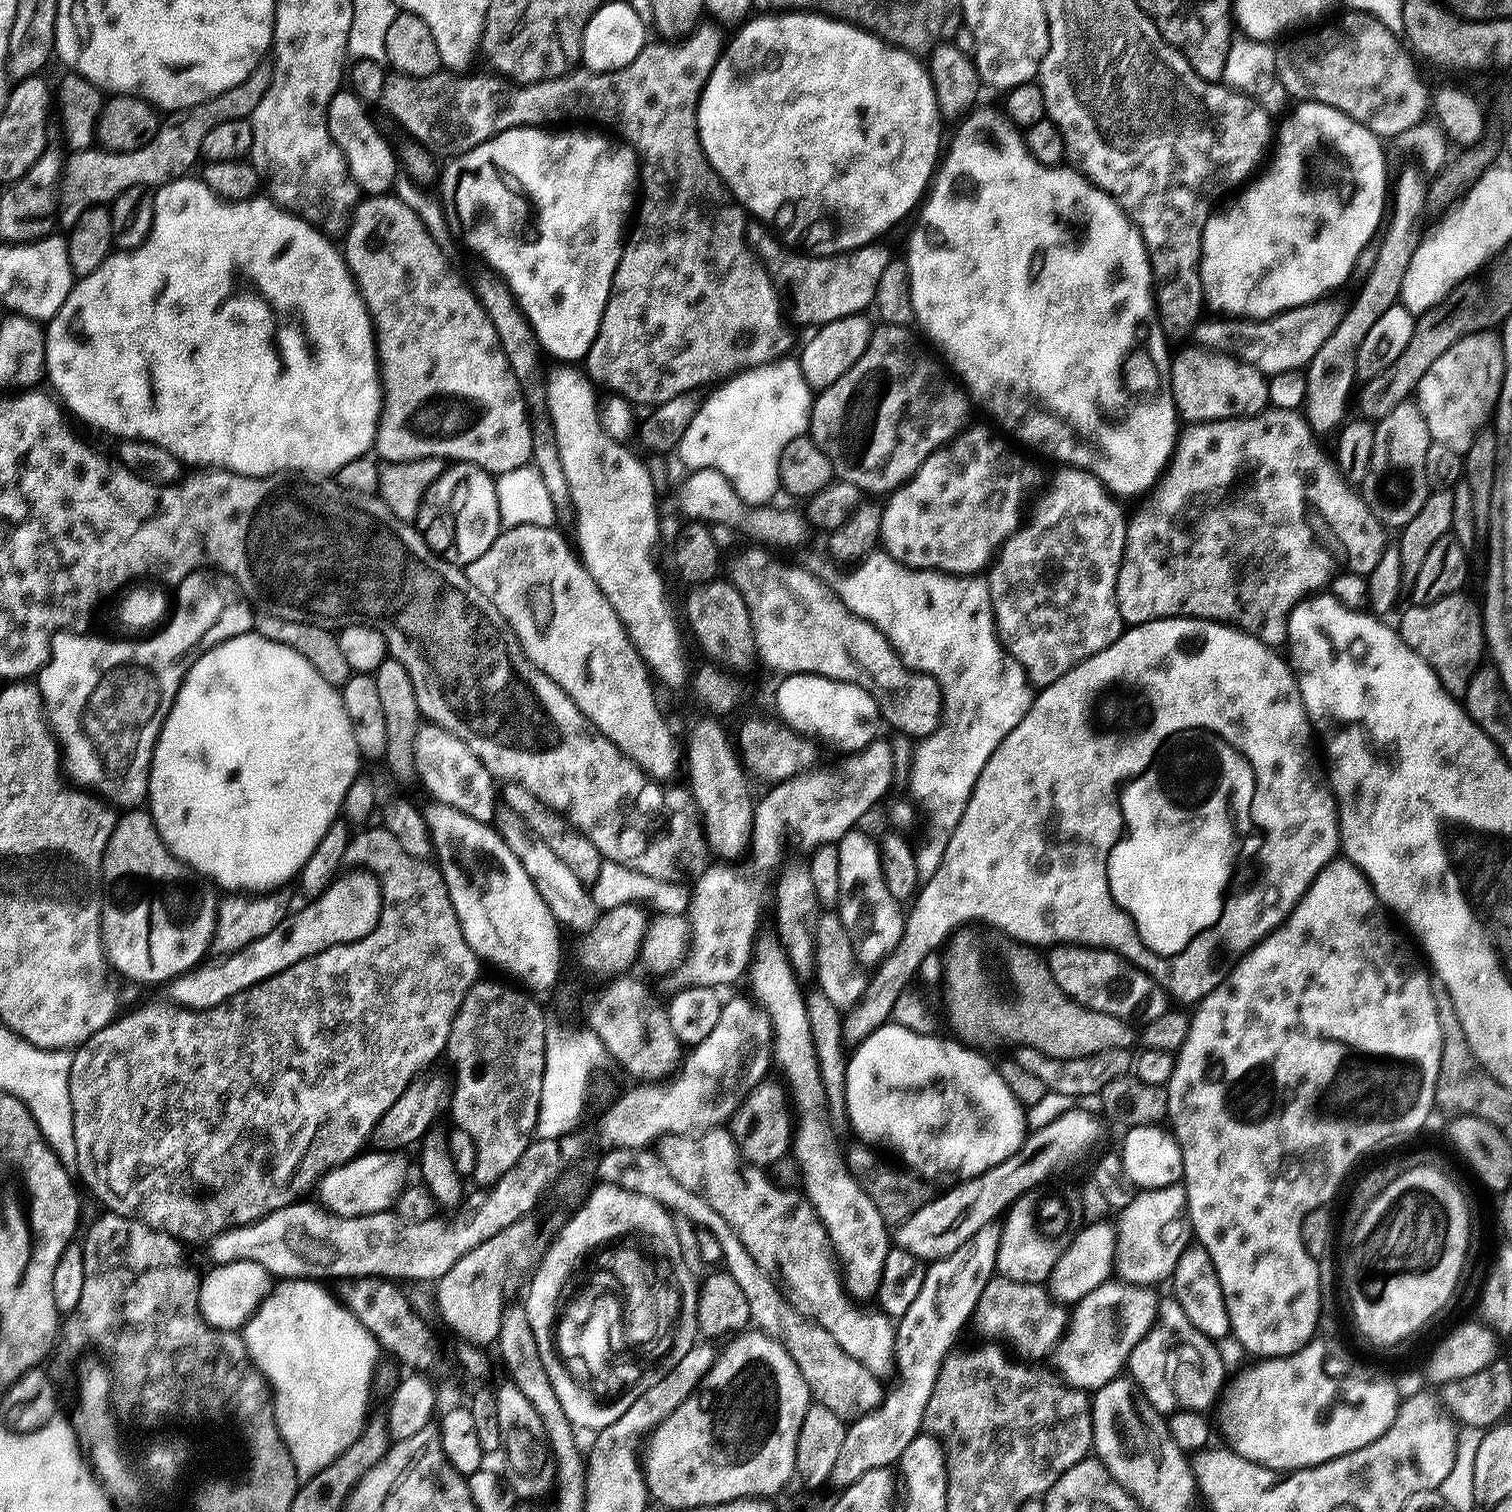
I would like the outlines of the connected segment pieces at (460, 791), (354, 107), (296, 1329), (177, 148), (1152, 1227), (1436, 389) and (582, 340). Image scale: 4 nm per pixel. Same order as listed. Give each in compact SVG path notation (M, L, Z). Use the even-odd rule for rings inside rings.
M428 722L417 729L412 750L416 776L424 783L432 800L441 800L444 804L454 806L459 812L475 820L488 822L497 815L497 785L486 766L472 753L470 746L466 746L466 742L462 742L445 728Z
M351 90L335 92L328 103L328 129L348 164L348 175L364 194L384 194L398 179L396 156L374 121L368 117L366 104Z
M284 1280L276 1289L271 1291L261 1300L259 1308L252 1313L247 1324L242 1329L244 1345L248 1348L248 1359L252 1361L256 1371L270 1385L270 1405L273 1419L276 1420L276 1429L280 1432L280 1438L284 1441L284 1446L288 1451L294 1464L294 1470L301 1481L306 1481L314 1474L326 1470L334 1458L338 1458L352 1443L360 1437L360 1432L364 1428L364 1422L369 1415L368 1395L372 1392L372 1375L376 1372L376 1363L382 1357L382 1349L375 1337L368 1332L366 1326L355 1316L348 1306L339 1304L330 1293L324 1289L323 1283L314 1280Z
M262 62L247 78L242 82L238 82L238 86L230 86L230 90L212 96L206 102L195 104L192 108L171 113L161 123L155 138L150 142L146 142L146 146L142 146L138 150L133 152L109 152L93 146L81 152L72 152L65 159L64 175L60 179L60 199L63 211L68 211L69 217L75 218L91 208L111 205L112 201L118 198L118 194L122 194L131 188L155 190L160 185L167 184L169 180L179 180L187 177L191 173L188 171L195 166L196 159L198 161L201 159L202 141L206 139L206 134L210 134L210 130L214 130L214 126L222 126L222 122L238 122L252 117L254 110L258 110L258 102L262 102L271 81L272 65L268 62Z
M1183 1183L1137 1191L1134 1202L1119 1209L1118 1216L1115 1275L1126 1284L1156 1286L1159 1280L1167 1281L1194 1236L1192 1221L1188 1219L1188 1195Z
M1492 330L1475 332L1454 342L1454 346L1426 370L1422 382L1416 387L1414 400L1426 418L1432 439L1463 454L1489 421L1503 385L1504 346L1501 337Z
M533 126L531 128L511 128L510 130L506 130L505 132L498 133L497 136L492 136L486 142L482 142L478 146L474 146L470 149L469 152L461 152L459 156L449 159L447 161L448 164L444 168L444 173L440 176L440 200L442 203L443 211L445 213L451 214L452 211L456 208L456 216L460 219L460 224L464 227L464 240L468 243L468 248L472 252L477 252L478 255L481 256L482 259L485 260L486 263L489 264L490 267L493 268L495 275L499 277L501 281L506 285L508 291L514 297L516 304L518 305L524 319L527 321L529 327L532 328L533 335L536 336L536 343L539 345L541 349L545 353L549 352L552 356L557 356L558 359L564 360L560 362L572 362L568 360L580 360L583 361L585 357L587 357L588 351L590 350L590 346L594 342L594 338L598 334L598 330L600 329L600 319L602 318L602 314L604 313L604 307L606 306L606 302L608 301L608 295L612 293L612 279L614 278L614 274L616 273L616 267L618 266L618 262L620 261L620 249L622 247L622 241L626 236L626 225L630 220L630 213L634 208L634 185L638 180L638 161L636 159L635 152L632 151L631 148L628 147L627 144L623 142L615 142L616 144L611 144L610 141L607 140L604 136L595 136L592 132L544 132L543 127Z

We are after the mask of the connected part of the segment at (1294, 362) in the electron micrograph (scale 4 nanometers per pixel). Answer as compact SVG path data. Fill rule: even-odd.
M1321 298L1303 308L1288 308L1266 320L1248 322L1240 332L1241 321L1236 318L1201 319L1194 329L1195 343L1213 352L1226 352L1229 356L1241 356L1248 364L1253 364L1265 377L1271 378L1283 372L1307 369L1308 363L1318 354L1318 346L1336 329L1342 312L1332 308L1331 299ZM1240 336L1244 345L1240 348Z

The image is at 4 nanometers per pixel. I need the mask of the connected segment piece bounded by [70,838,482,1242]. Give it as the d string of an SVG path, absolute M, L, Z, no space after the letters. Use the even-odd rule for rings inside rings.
M380 838L380 866L374 866L372 875L380 881L380 893L384 899L384 907L380 909L380 920L374 926L374 930L352 944L335 944L330 946L326 950L322 950L318 954L314 954L310 958L306 958L302 962L298 962L294 966L274 974L270 978L266 978L262 982L247 985L241 988L239 992L231 993L227 997L226 1003L211 1009L207 1014L201 1015L204 1017L200 1020L200 1032L202 1035L208 1036L208 1040L176 1040L176 1024L162 1009L140 1008L137 1012L130 1013L129 1016L122 1017L123 1015L121 1015L119 1018L113 1019L111 1024L95 1032L85 1044L79 1045L71 1053L72 1065L70 1066L70 1106L74 1114L74 1146L76 1147L74 1168L75 1171L80 1171L81 1181L79 1180L79 1183L81 1185L84 1183L108 1207L105 1209L109 1213L117 1216L128 1216L132 1220L141 1220L149 1228L169 1238L177 1236L180 1240L201 1240L201 1242L207 1242L213 1236L218 1235L219 1232L225 1232L227 1228L238 1228L241 1224L252 1224L263 1216L267 1216L269 1212L276 1212L287 1204L293 1203L297 1198L303 1197L300 1195L311 1184L313 1187L321 1176L325 1176L327 1172L332 1171L333 1168L339 1165L347 1164L355 1156L361 1155L366 1148L364 1143L370 1140L370 1137L375 1133L376 1125L379 1124L381 1118L386 1114L386 1110L390 1110L390 1106L394 1106L394 1102L398 1102L398 1098L405 1092L409 1084L413 1083L421 1075L419 1072L431 1060L436 1060L439 1056L442 1056L442 1053L447 1049L448 1035L452 1029L452 1023L462 1006L464 996L476 985L478 977L481 975L479 972L480 967L482 967L482 961L475 950L466 942L466 938L462 934L460 919L450 902L450 894L448 893L448 887L444 884L444 877L441 876L437 867L432 866L430 868L429 866L429 863L415 860L410 854L406 854L406 850L402 850L402 846L398 846L398 838Z

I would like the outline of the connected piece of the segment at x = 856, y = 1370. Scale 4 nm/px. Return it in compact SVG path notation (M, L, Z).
M646 1150L643 1156L636 1156L630 1162L630 1166L618 1176L616 1183L627 1192L650 1198L664 1209L685 1216L697 1229L712 1232L714 1238L718 1238L718 1246L722 1246L724 1255L723 1267L730 1274L730 1278L738 1282L746 1302L750 1302L752 1324L759 1331L765 1332L771 1340L783 1344L790 1358L794 1358L798 1370L802 1370L802 1378L806 1378L806 1386L815 1403L826 1406L826 1410L834 1410L834 1414L838 1414L840 1420L851 1422L875 1410L880 1401L885 1399L886 1392L880 1385L883 1384L881 1377L866 1370L866 1366L862 1366L862 1362L846 1354L846 1351L842 1350L838 1342L822 1326L802 1315L785 1298L771 1277L754 1262L754 1258L742 1244L742 1239L727 1224L726 1219L722 1218L718 1210L714 1210L714 1207L706 1202L706 1198L695 1193L694 1190L682 1186L670 1171L666 1170L666 1166L655 1151Z

